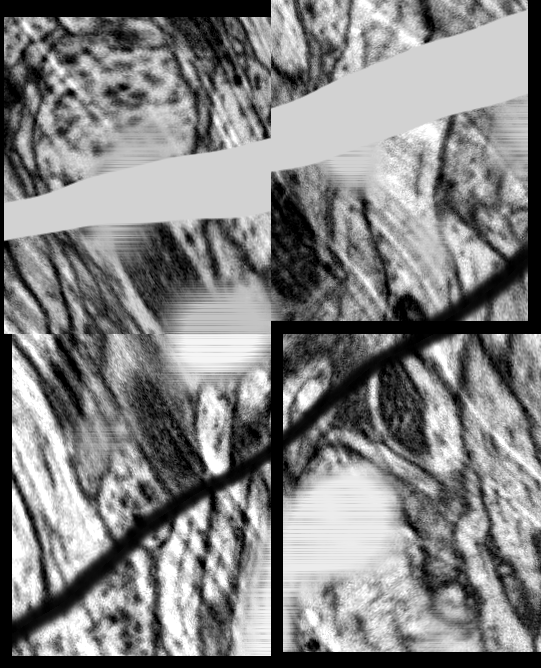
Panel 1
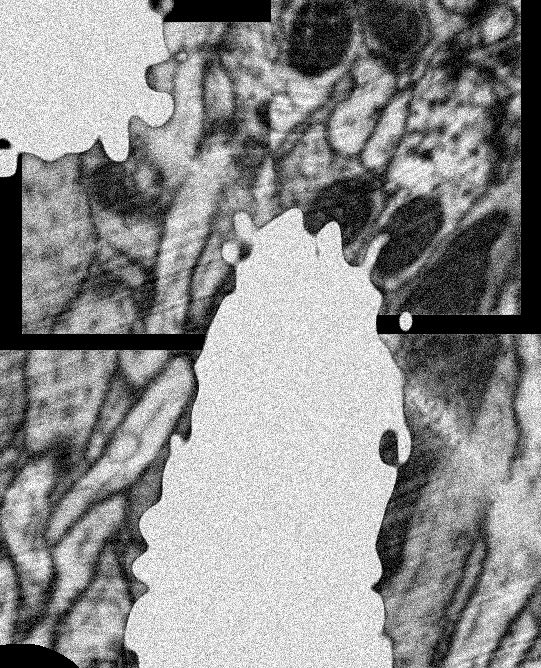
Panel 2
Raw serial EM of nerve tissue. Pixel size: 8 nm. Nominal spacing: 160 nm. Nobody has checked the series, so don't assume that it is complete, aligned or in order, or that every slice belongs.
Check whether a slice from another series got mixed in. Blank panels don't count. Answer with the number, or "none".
none

